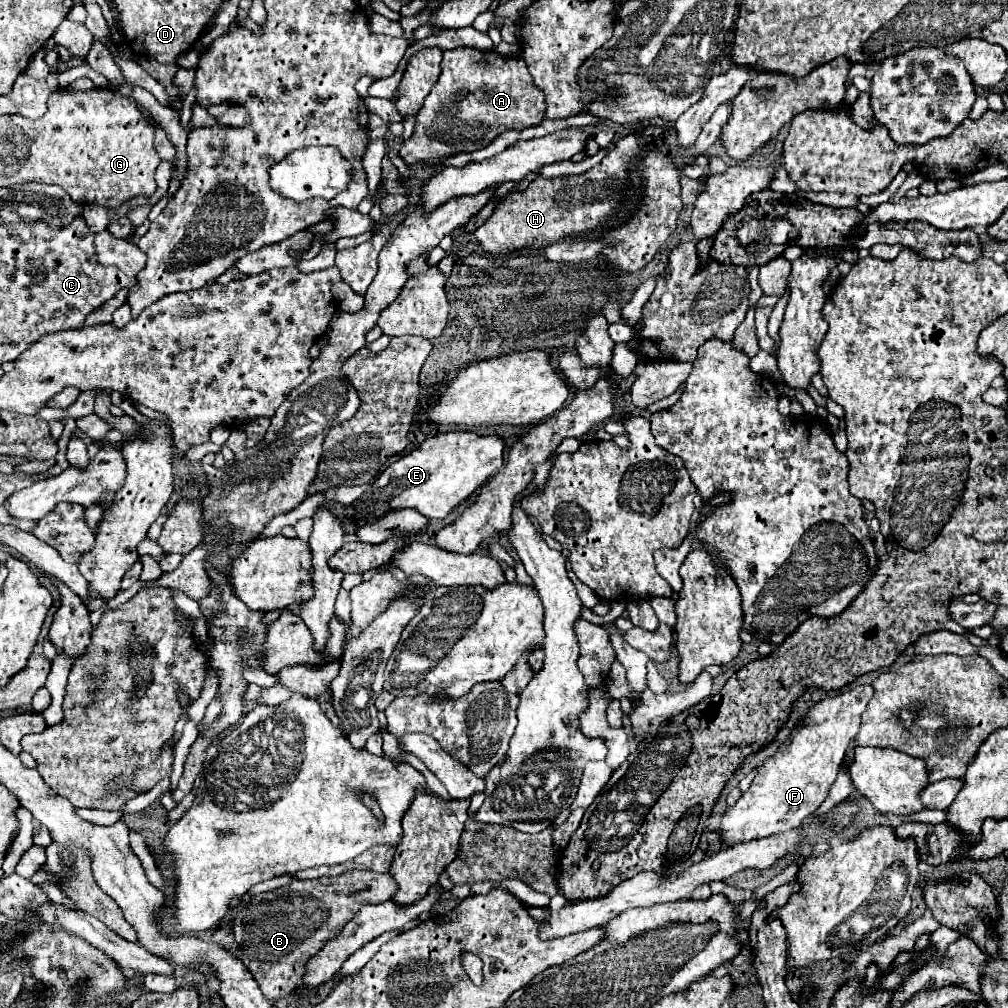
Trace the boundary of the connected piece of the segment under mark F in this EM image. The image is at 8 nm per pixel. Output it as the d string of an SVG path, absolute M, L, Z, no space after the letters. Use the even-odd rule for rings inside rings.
M858 685L856 689L842 691L834 697L826 697L806 713L806 725L792 733L792 743L780 747L770 759L758 767L758 775L752 787L738 799L734 807L726 807L720 823L720 841L726 847L784 833L802 825L828 795L830 785L836 779L840 763L844 759L848 743L860 729L860 715L872 699L872 685Z

